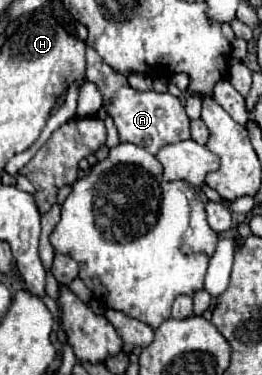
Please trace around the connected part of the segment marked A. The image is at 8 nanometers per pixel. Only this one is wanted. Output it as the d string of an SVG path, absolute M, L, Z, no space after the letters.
M87 48L85 82L95 82L101 88L103 100L107 102L107 112L115 120L121 142L131 142L131 144L143 146L151 154L157 154L159 148L163 148L167 144L189 140L189 118L187 118L185 106L181 104L179 98L171 96L169 92L157 94L153 90L149 90L149 92L133 90L127 84L127 78L123 74L115 72L111 66L107 66L93 48Z

